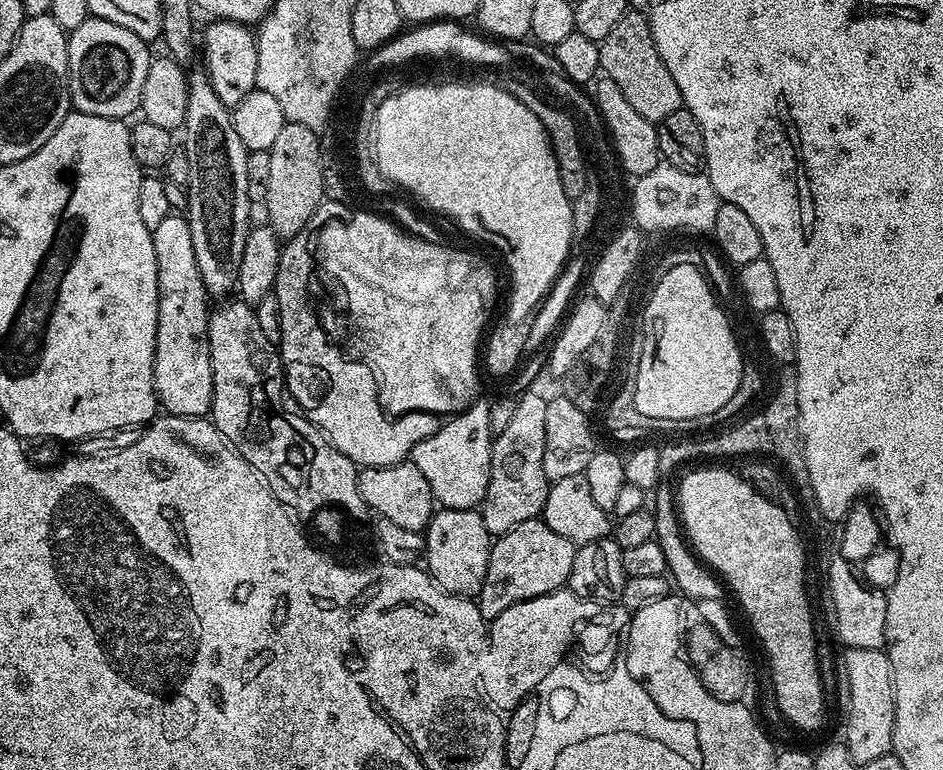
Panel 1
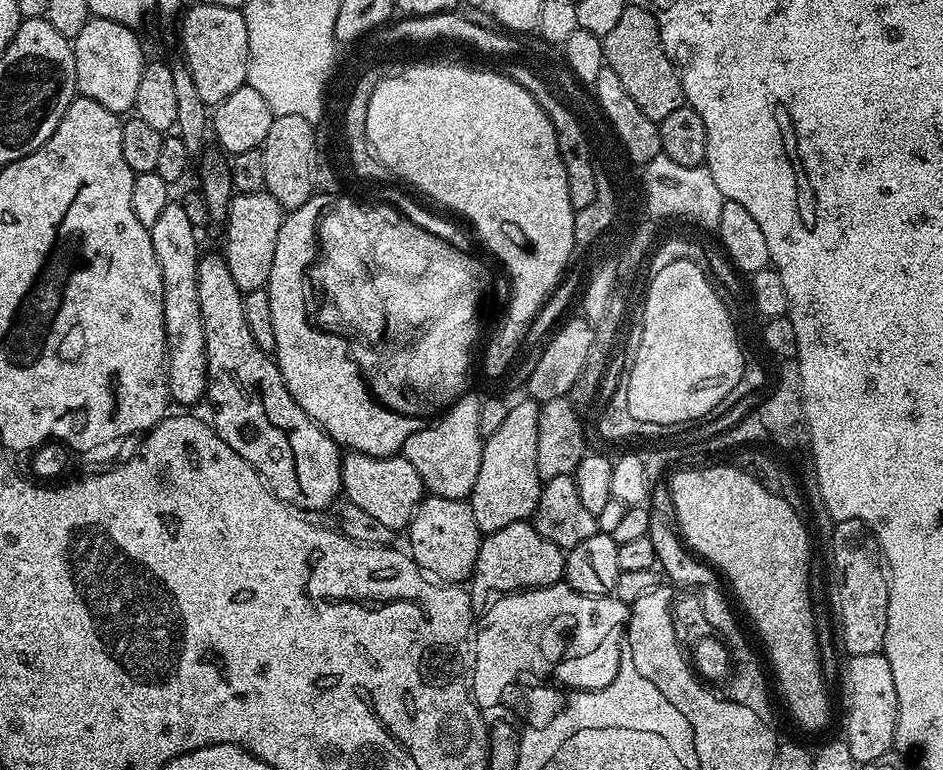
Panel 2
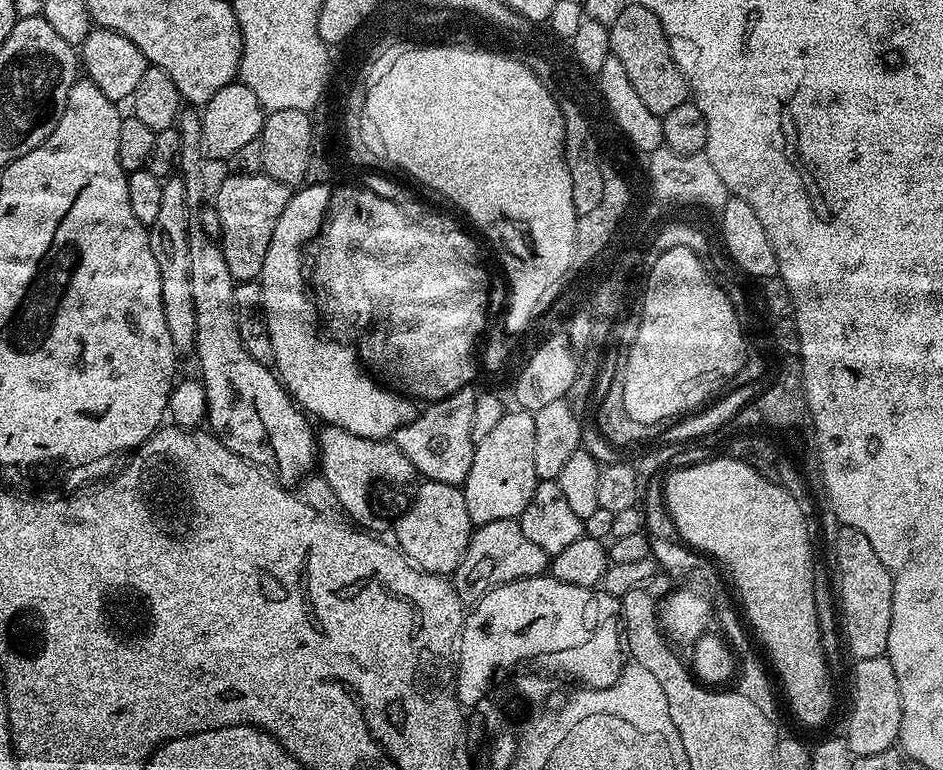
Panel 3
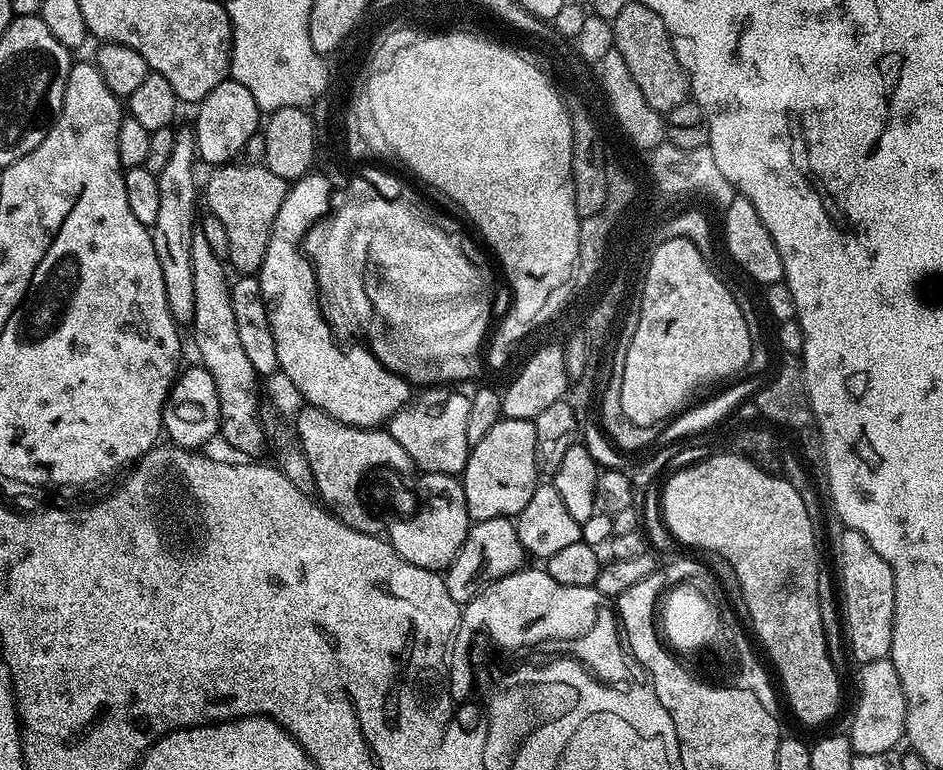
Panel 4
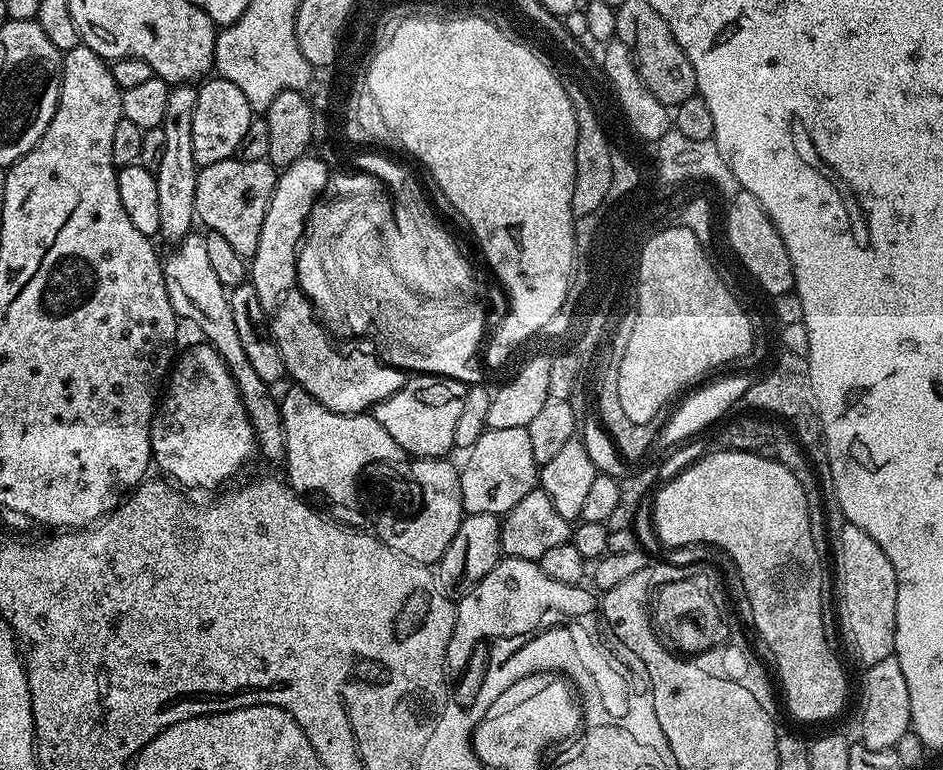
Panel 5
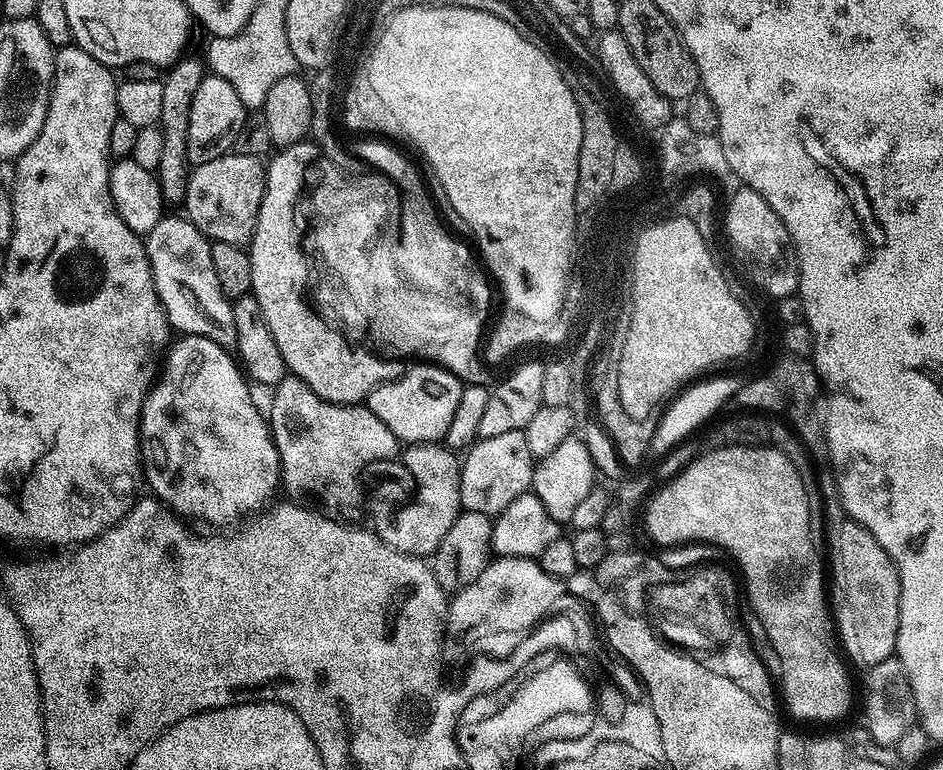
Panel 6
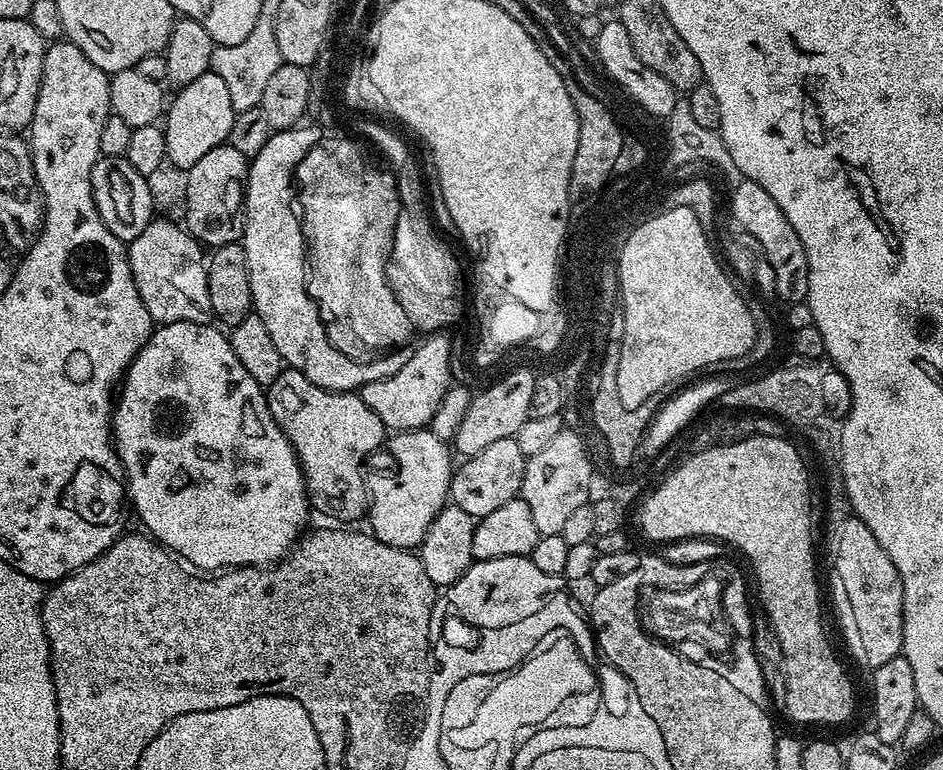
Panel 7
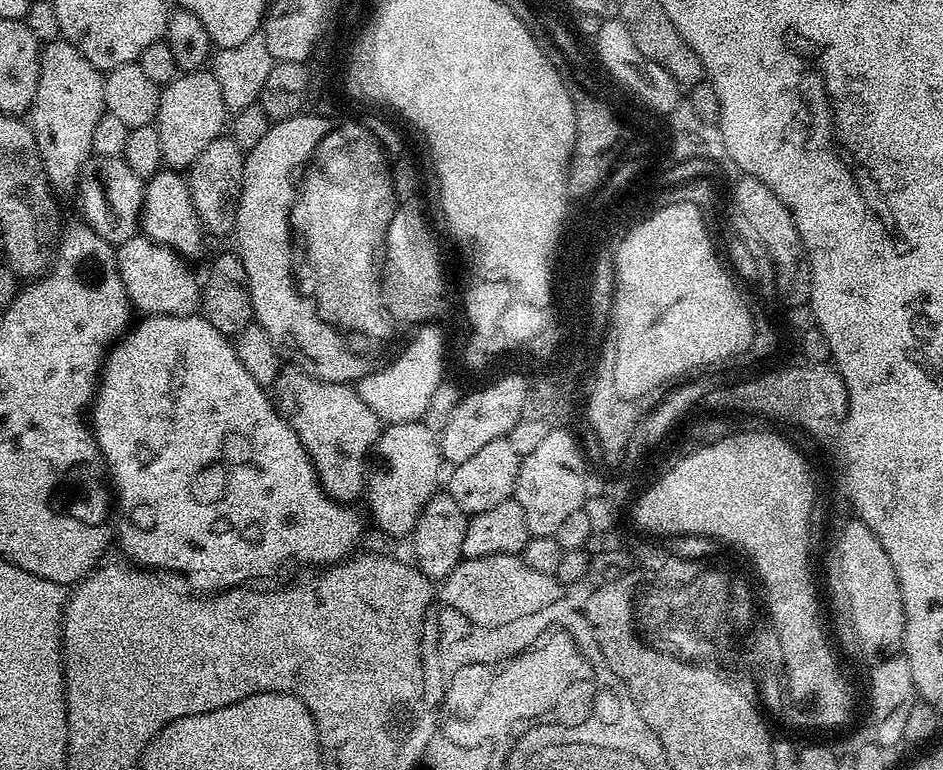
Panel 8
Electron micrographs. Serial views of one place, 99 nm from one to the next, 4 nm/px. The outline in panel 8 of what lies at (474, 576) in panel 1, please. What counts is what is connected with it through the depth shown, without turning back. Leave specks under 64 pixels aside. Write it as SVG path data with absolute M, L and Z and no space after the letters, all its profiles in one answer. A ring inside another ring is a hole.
M419 420L389 424L381 431L374 452L375 455L380 455L380 460L384 463L384 469L381 472L374 473L373 476L371 473L366 480L366 497L368 496L368 504L372 507L372 520L388 536L411 537L426 502L431 496L437 495L439 488L436 487L439 484L441 487L442 484L442 472L440 476L442 457L440 455L439 435Z

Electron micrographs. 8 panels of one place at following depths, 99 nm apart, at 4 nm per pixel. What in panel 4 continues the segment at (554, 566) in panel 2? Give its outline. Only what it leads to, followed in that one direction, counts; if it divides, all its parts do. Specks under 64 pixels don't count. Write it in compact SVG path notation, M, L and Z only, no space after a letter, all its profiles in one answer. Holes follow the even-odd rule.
M507 516L477 520L466 534L466 542L462 542L462 550L454 558L454 562L443 573L446 590L450 590L450 598L461 606L472 600L477 592L486 584L492 584L498 578L506 578L512 572L519 572L525 567L526 553L518 542L515 523Z

